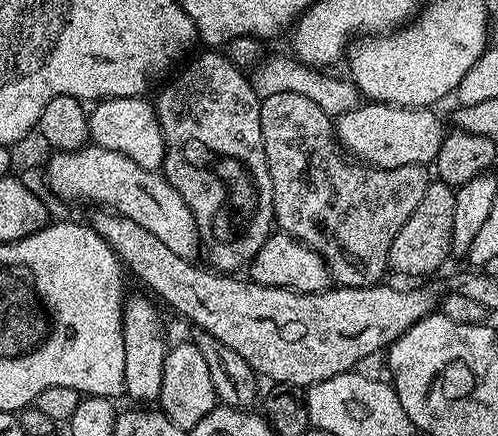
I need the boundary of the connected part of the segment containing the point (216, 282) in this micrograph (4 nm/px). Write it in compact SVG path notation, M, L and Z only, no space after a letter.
M96 209L93 211L96 212L93 213L92 219L90 218L90 225L103 239L108 240L108 244L110 244L112 250L116 252L116 256L119 257L121 264L123 264L129 272L132 270L133 273L153 291L153 293L151 292L153 296L161 295L178 314L185 315L186 318L190 319L194 323L192 325L195 328L210 333L210 337L222 341L222 345L234 349L234 353L238 353L238 357L242 357L252 366L252 370L256 372L257 376L264 378L265 375L266 378L272 379L271 382L273 384L287 383L289 386L304 389L316 384L318 381L329 380L330 377L340 375L342 372L353 370L357 366L356 363L376 354L380 350L380 352L383 352L391 347L406 329L413 327L418 320L422 320L425 316L431 314L435 310L435 303L436 306L438 303L438 295L436 299L436 293L432 289L396 289L386 285L387 283L379 283L373 287L341 287L336 285L329 287L325 291L306 294L301 291L290 290L288 287L267 287L264 284L249 281L247 278L244 278L245 280L236 279L240 277L233 277L228 273L217 273L212 269L203 271L202 268L195 267L197 264L193 262L193 260L178 257L178 253L173 253L168 246L162 245L162 241L158 241L158 237L154 237L154 233L150 233L150 229L142 229L142 225L138 225L134 220L122 219L119 215L109 213L104 209Z

